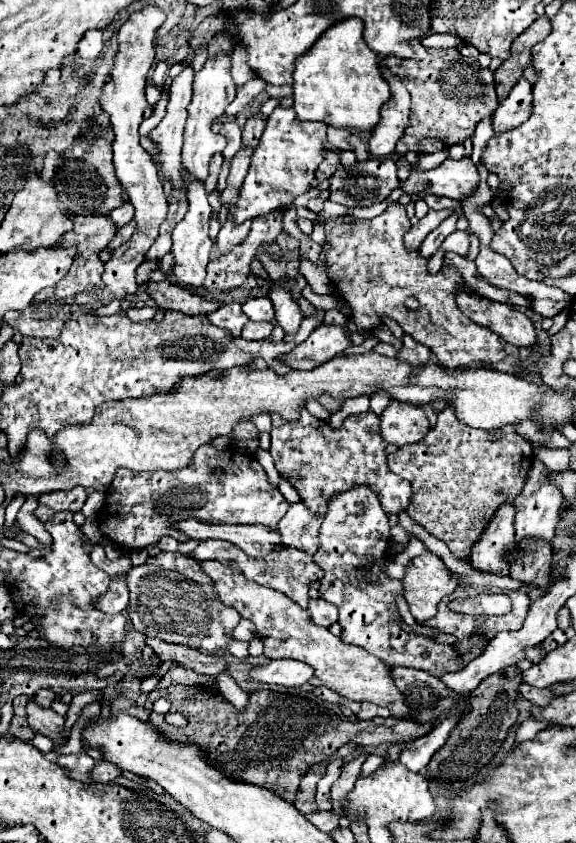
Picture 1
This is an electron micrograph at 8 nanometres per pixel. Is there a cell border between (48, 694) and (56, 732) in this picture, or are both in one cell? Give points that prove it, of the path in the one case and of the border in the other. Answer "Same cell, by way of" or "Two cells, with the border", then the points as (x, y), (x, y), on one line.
Two cells, with the border (32, 695), (34, 701), (38, 705), (40, 705), (40, 707), (48, 708), (52, 706)

